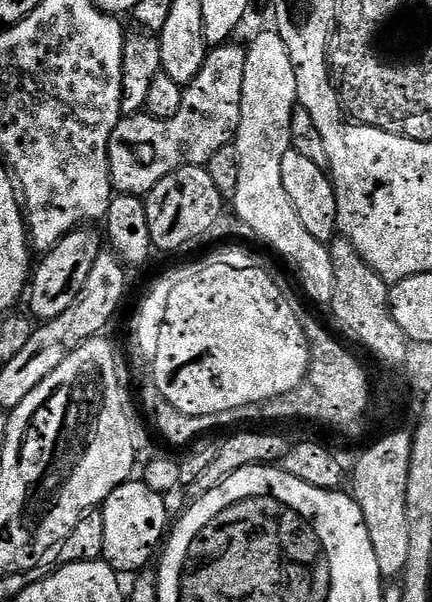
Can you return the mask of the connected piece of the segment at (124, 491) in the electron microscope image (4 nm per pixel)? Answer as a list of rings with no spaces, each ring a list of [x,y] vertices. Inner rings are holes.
[[[143,481],[123,483],[121,487],[114,489],[114,493],[110,493],[110,497],[102,505],[102,510],[106,521],[104,559],[113,571],[136,573],[151,564],[148,562],[151,561],[152,554],[154,559],[170,527],[168,507],[164,503],[167,503],[165,496],[154,493],[154,489],[150,489]]]

